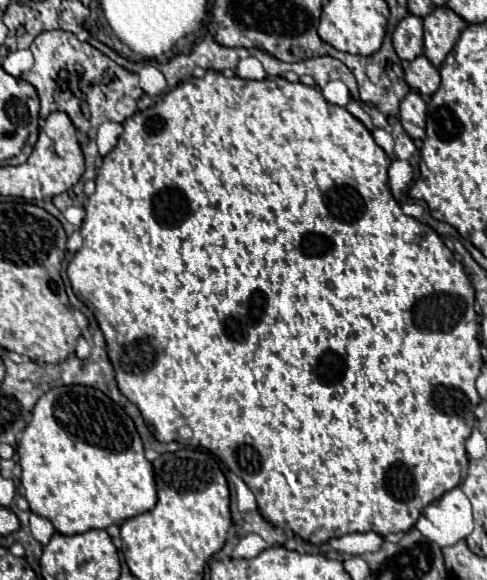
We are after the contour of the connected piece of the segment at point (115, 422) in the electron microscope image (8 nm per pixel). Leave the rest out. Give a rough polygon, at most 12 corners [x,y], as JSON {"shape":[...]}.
{"shape":[[56,387],[18,443],[30,511],[62,535],[156,505],[102,391]]}

